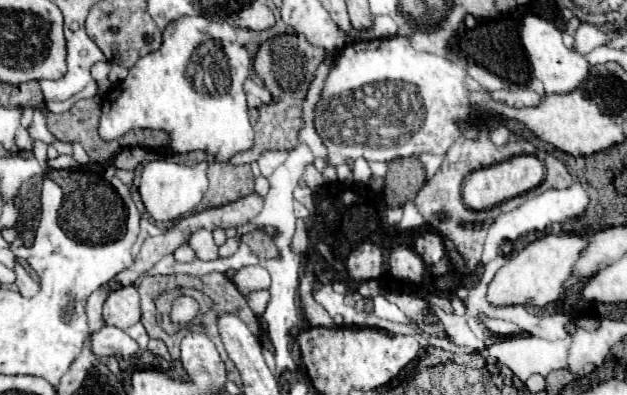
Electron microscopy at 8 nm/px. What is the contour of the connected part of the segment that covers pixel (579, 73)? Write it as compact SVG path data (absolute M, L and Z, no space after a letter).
M525 16L521 40L523 40L525 52L531 60L533 72L543 82L547 94L571 92L587 80L587 74L589 74L587 60L581 54L563 46L562 32L559 28L555 28L553 22L539 18L539 16Z

